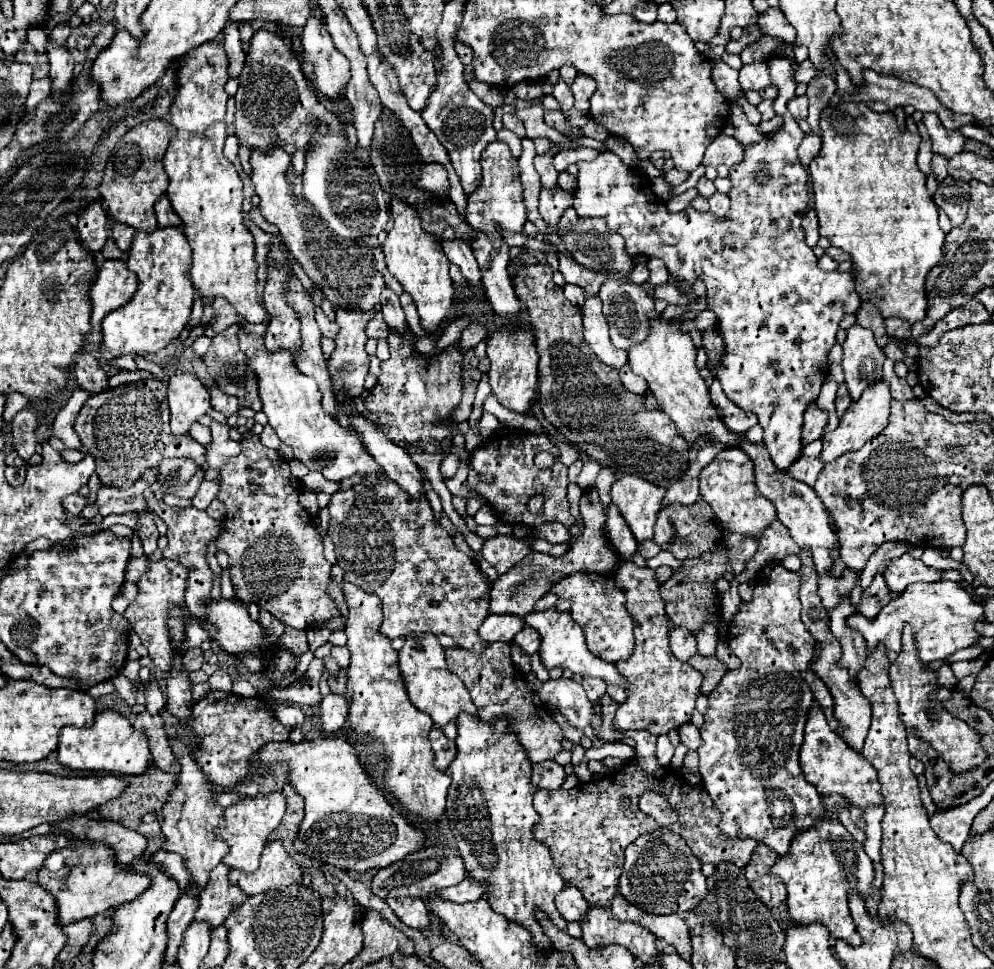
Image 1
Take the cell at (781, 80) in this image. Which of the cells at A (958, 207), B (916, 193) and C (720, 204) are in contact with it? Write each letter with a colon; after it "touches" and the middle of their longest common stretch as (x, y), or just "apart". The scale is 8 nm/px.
A: apart
B: touches (809, 187)
C: touches (727, 210)

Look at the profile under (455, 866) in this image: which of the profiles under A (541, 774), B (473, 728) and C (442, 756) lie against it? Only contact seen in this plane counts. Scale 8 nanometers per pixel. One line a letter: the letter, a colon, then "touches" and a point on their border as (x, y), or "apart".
A: apart
B: touches (462, 858)
C: apart

